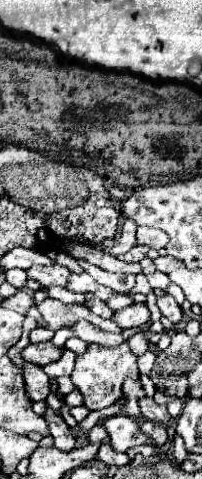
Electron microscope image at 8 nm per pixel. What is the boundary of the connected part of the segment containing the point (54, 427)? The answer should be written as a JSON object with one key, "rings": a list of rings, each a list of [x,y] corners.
{"rings":[[[47,409],[45,413],[45,421],[49,423],[49,431],[55,439],[55,447],[69,453],[73,447],[75,447],[75,437],[73,437],[73,431],[67,427],[67,423],[57,415],[53,413],[53,409]]]}

